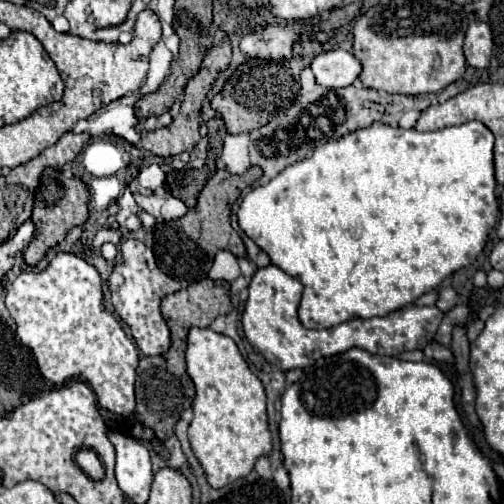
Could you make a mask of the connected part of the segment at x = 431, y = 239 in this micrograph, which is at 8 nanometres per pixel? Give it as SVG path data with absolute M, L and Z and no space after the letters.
M465 122L461 126L441 128L433 132L417 132L391 128L387 124L373 124L365 130L355 130L337 142L327 142L319 146L311 158L295 162L277 174L269 184L253 188L241 202L237 220L241 230L269 254L271 262L279 266L289 276L303 284L303 296L299 304L299 320L305 328L331 328L351 318L375 318L413 304L421 294L435 290L449 274L471 264L483 250L489 232L499 220L499 204L495 196L495 176L493 176L493 134L481 122Z

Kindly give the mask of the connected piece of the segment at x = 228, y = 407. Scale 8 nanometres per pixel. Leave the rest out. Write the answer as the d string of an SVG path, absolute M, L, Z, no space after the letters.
M193 328L187 336L187 374L195 384L193 420L189 424L189 442L201 462L207 482L223 488L247 476L259 456L271 452L271 434L267 428L265 390L261 380L249 370L237 344L209 328Z

